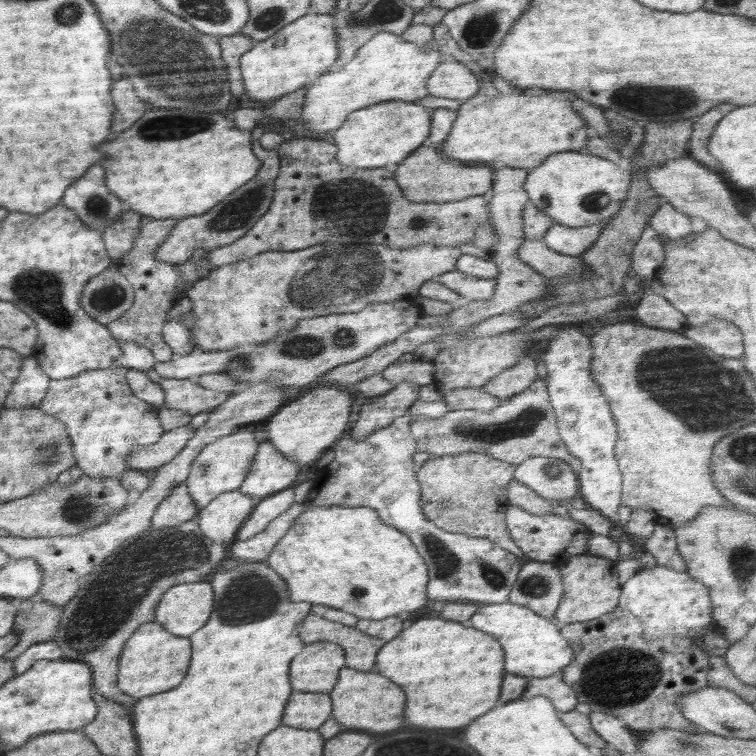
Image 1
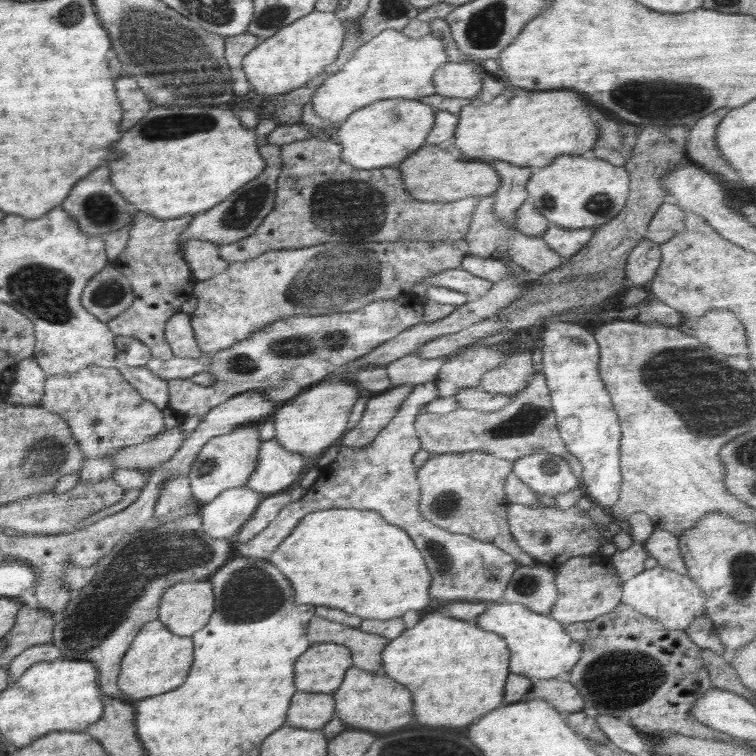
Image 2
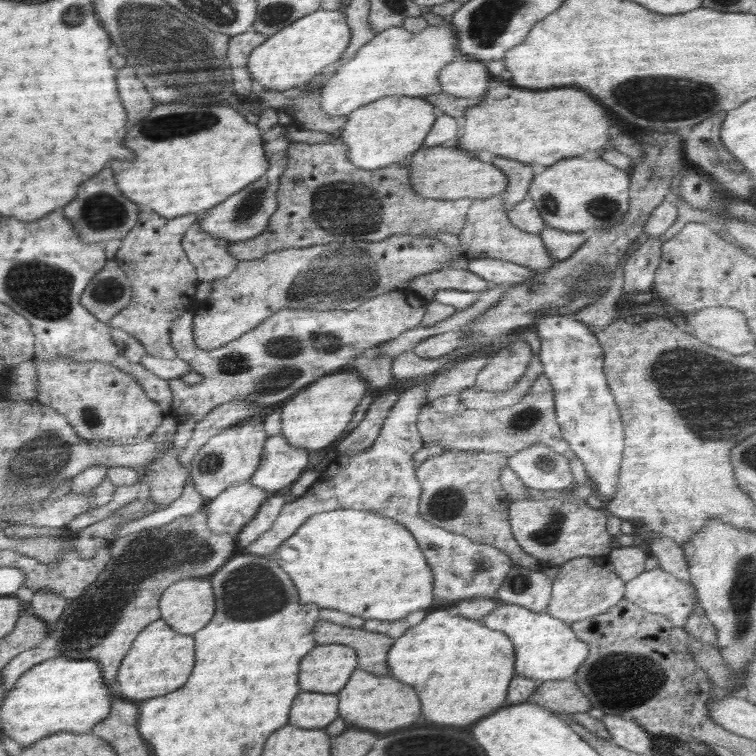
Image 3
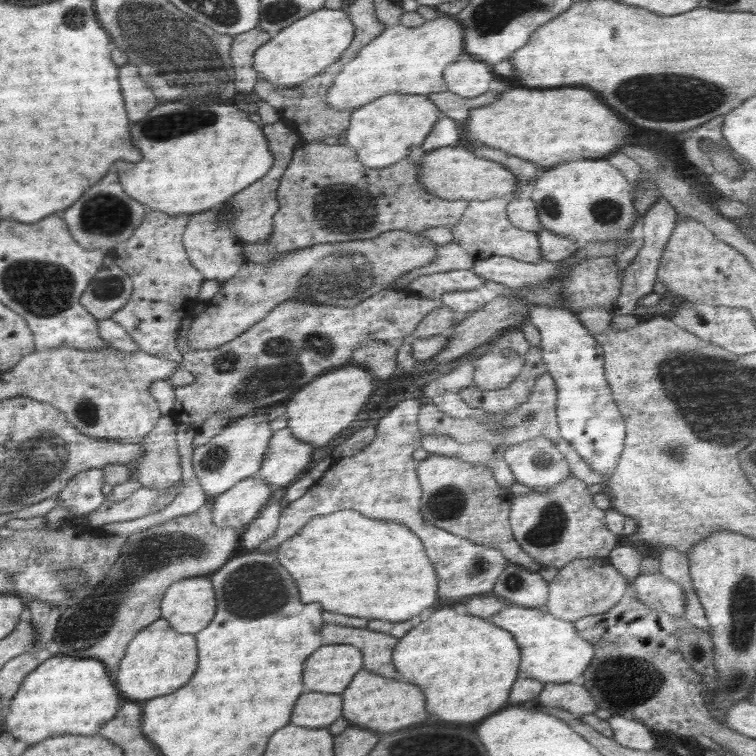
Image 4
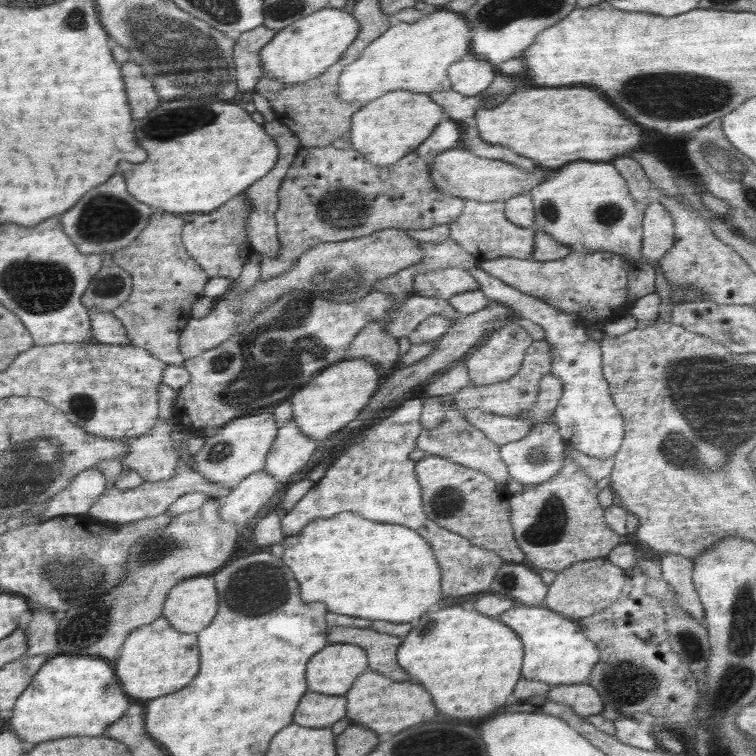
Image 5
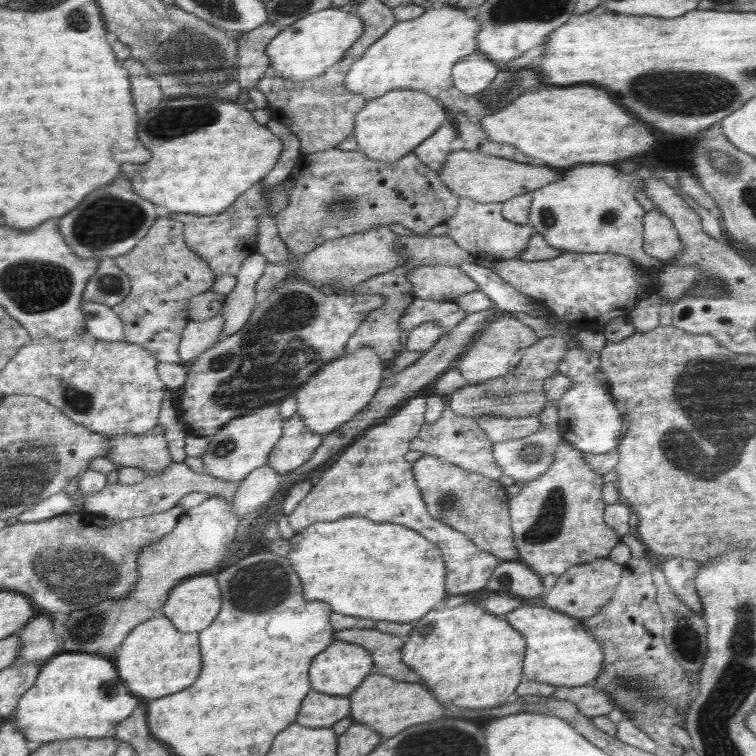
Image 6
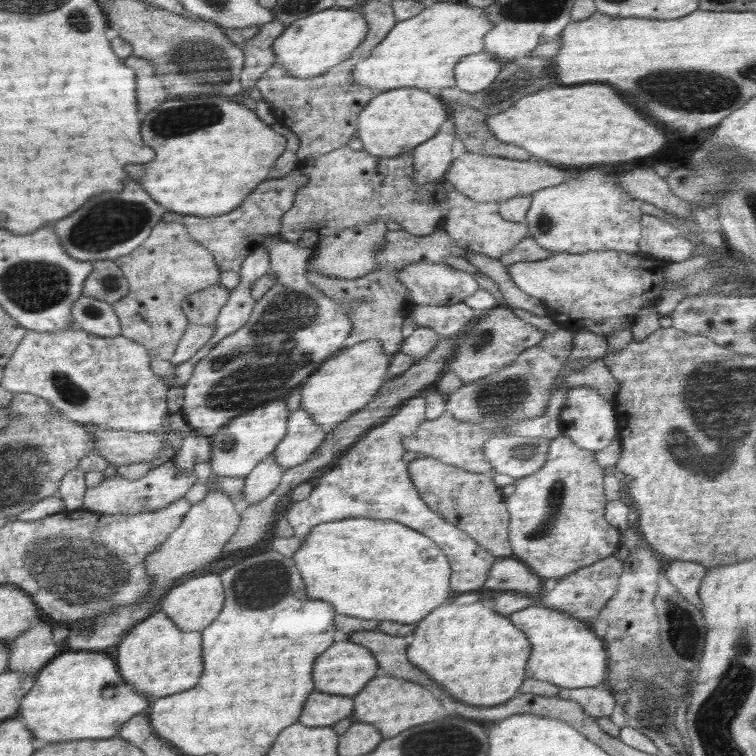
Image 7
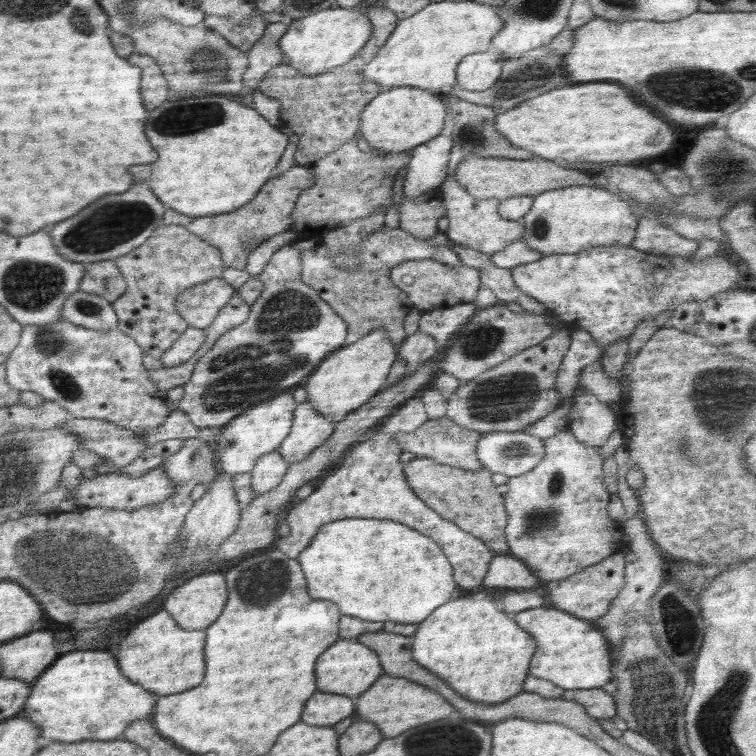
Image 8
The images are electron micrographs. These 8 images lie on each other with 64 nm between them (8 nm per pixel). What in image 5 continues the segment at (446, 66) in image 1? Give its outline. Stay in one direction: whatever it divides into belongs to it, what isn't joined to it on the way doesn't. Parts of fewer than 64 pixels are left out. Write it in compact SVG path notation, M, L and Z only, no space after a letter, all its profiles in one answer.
M472 52L448 67L451 90L469 97L487 90L497 74L497 66Z

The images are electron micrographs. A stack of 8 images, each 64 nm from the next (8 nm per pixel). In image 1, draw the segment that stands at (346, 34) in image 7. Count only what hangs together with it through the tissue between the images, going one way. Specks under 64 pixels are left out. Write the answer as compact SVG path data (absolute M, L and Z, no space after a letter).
M312 13L282 27L270 38L257 43L239 60L244 91L250 100L270 103L286 94L308 87L328 73L337 59L337 33L332 14Z

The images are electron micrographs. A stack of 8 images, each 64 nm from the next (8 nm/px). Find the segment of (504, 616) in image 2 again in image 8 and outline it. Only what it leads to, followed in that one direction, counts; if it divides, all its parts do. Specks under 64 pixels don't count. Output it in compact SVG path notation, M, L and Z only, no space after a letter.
M550 606L526 609L513 614L512 618L536 641L537 650L528 670L530 676L544 678L563 690L572 691L602 688L612 680L614 662L607 638L592 622Z

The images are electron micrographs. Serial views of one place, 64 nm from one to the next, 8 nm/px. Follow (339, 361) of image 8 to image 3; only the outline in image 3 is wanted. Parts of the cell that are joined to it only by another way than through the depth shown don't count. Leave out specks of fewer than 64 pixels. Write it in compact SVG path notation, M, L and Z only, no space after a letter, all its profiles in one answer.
M343 368L319 377L316 382L298 391L282 406L280 434L290 446L306 448L308 451L320 450L332 444L348 426L354 408L358 406L367 389L367 380L364 380L354 368Z

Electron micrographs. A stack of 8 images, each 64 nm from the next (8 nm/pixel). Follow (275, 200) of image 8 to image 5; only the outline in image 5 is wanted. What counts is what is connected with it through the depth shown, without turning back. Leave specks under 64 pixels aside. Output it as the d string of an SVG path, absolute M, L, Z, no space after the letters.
M245 191L228 200L223 207L208 214L188 213L180 216L182 221L181 239L187 253L208 274L209 278L239 278L242 267L252 254L252 246L245 229L247 217L252 212L252 203L247 200Z

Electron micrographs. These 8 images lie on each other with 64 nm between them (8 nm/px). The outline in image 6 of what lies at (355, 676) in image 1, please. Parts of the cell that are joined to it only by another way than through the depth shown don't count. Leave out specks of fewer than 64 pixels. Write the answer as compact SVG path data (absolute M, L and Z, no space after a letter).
M375 671L370 672L363 683L356 688L356 691L347 697L351 700L350 716L354 718L354 722L368 724L378 734L382 734L386 738L396 736L400 730L404 730L408 726L430 722L430 720L436 720L444 714L444 708L420 684L400 682Z

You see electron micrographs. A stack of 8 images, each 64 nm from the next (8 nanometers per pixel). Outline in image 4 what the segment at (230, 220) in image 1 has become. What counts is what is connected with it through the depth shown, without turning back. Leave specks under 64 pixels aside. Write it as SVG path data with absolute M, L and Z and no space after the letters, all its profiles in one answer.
M279 120L274 124L264 125L262 127L264 135L268 138L268 147L270 147L272 156L274 157L274 164L272 168L254 184L250 184L243 191L237 192L234 196L224 203L224 207L230 211L229 220L231 223L231 231L235 236L240 236L241 240L246 243L267 243L271 237L273 229L273 217L279 210L279 203L277 199L277 190L279 187L279 180L284 174L288 163L291 161L293 150L301 143L296 136L296 132L292 130L286 123Z

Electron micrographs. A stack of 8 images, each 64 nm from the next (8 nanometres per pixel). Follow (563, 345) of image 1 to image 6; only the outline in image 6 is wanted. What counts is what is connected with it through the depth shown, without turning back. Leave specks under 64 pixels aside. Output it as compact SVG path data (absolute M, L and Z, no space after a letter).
M463 262L458 267L478 284L479 289L492 300L493 306L496 309L512 314L524 312L524 314L541 317L547 321L550 318L552 324L554 324L554 330L557 336L567 334L569 338L572 338L572 342L570 342L564 358L560 359L556 367L558 374L565 374L573 380L570 388L568 388L559 400L558 424L561 431L561 438L572 443L574 448L584 453L604 454L617 448L620 442L622 417L618 410L616 410L616 405L608 388L599 379L601 356L598 352L585 352L584 350L580 350L581 347L576 339L579 330L574 328L572 324L569 324L568 321L556 318L550 310L548 310L548 314L539 313L537 307L540 306L529 301L531 297L518 292L516 288L504 282L492 269L477 265L475 262Z

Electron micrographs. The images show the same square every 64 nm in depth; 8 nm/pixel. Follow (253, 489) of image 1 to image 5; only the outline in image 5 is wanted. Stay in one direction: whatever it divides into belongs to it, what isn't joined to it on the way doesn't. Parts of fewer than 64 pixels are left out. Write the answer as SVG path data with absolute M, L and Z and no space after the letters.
M291 419L278 429L275 441L265 458L263 470L276 477L278 484L290 481L290 476L299 472L317 452L319 443L299 431Z

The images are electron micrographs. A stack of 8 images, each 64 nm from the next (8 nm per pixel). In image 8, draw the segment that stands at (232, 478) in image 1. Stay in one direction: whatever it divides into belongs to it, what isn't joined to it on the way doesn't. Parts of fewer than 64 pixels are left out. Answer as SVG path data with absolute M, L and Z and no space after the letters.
M288 390L255 404L240 416L227 422L215 437L217 446L212 446L215 456L219 458L219 461L216 461L218 472L234 475L251 472L261 456L277 450L280 443L288 436L296 408L297 403L294 401L293 390Z

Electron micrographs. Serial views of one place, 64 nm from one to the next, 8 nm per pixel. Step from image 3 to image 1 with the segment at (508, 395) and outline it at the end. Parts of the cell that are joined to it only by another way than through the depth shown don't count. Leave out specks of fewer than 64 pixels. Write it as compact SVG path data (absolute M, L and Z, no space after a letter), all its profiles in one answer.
M461 388L443 395L451 410L464 409L483 411L500 406L503 401L488 394L483 388Z

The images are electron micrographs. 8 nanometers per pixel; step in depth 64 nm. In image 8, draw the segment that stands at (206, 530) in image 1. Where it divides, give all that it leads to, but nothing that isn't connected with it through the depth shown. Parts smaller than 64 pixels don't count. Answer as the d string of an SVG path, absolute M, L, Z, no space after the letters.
M277 450L261 456L250 472L251 489L258 495L270 492L280 484L289 466Z

